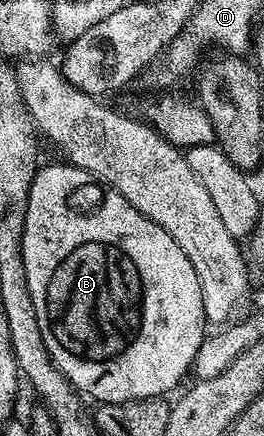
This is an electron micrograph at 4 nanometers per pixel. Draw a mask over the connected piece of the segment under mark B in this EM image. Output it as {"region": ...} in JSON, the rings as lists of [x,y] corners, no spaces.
{"region":[[[61,164],[62,166],[43,165],[38,175],[32,180],[28,192],[28,208],[22,233],[22,259],[24,260],[24,276],[28,284],[28,292],[32,296],[32,308],[36,312],[36,320],[40,324],[40,336],[57,364],[58,371],[67,378],[74,389],[87,399],[95,398],[95,403],[127,402],[141,398],[161,398],[169,395],[169,390],[181,380],[185,374],[191,373],[194,357],[200,348],[202,339],[208,333],[208,323],[204,312],[204,296],[200,292],[200,280],[196,276],[196,268],[192,268],[192,260],[184,256],[184,248],[160,228],[148,216],[144,216],[120,192],[98,181],[78,166]]]}

